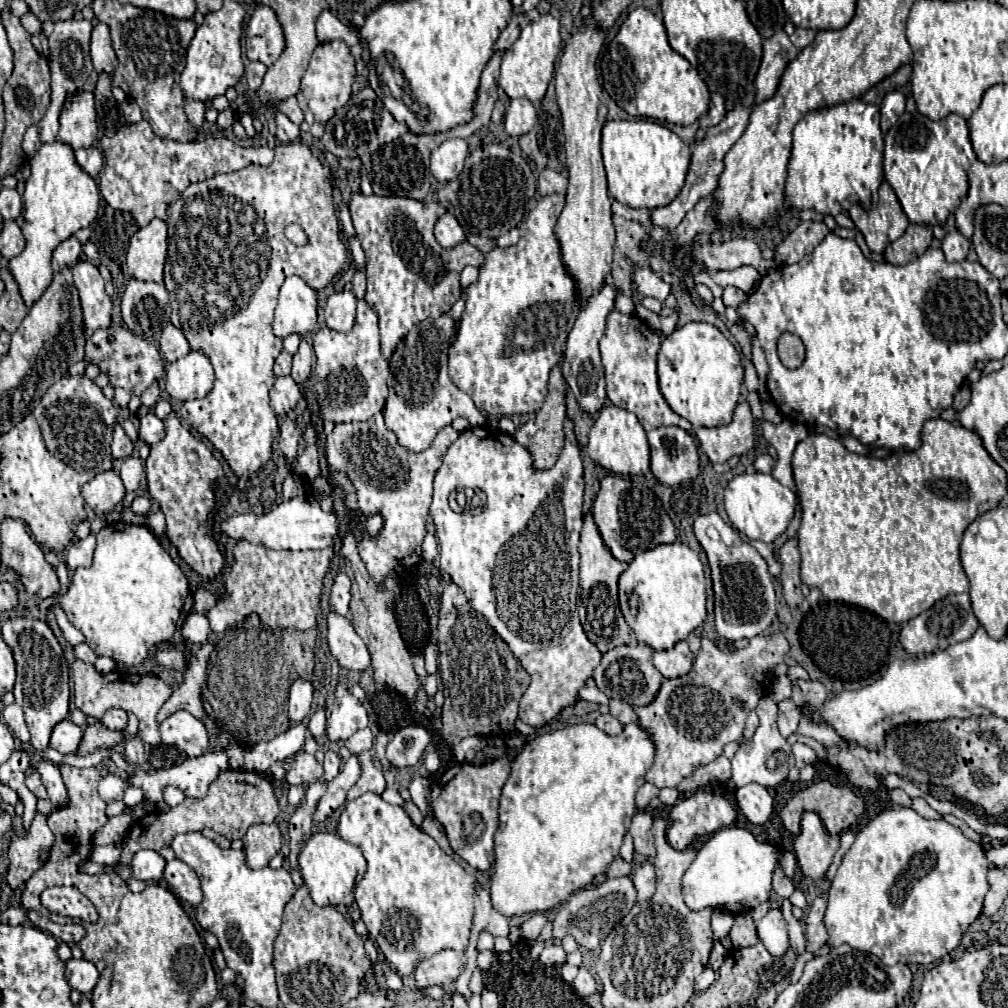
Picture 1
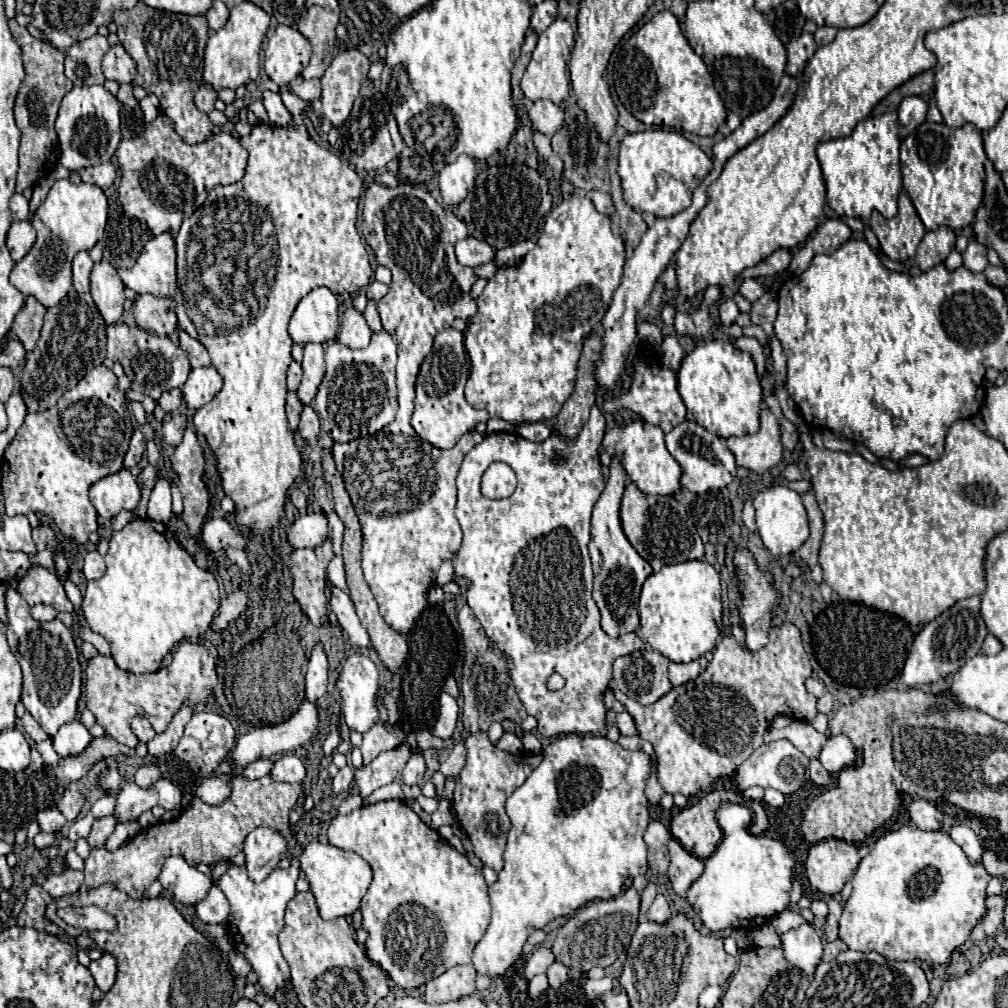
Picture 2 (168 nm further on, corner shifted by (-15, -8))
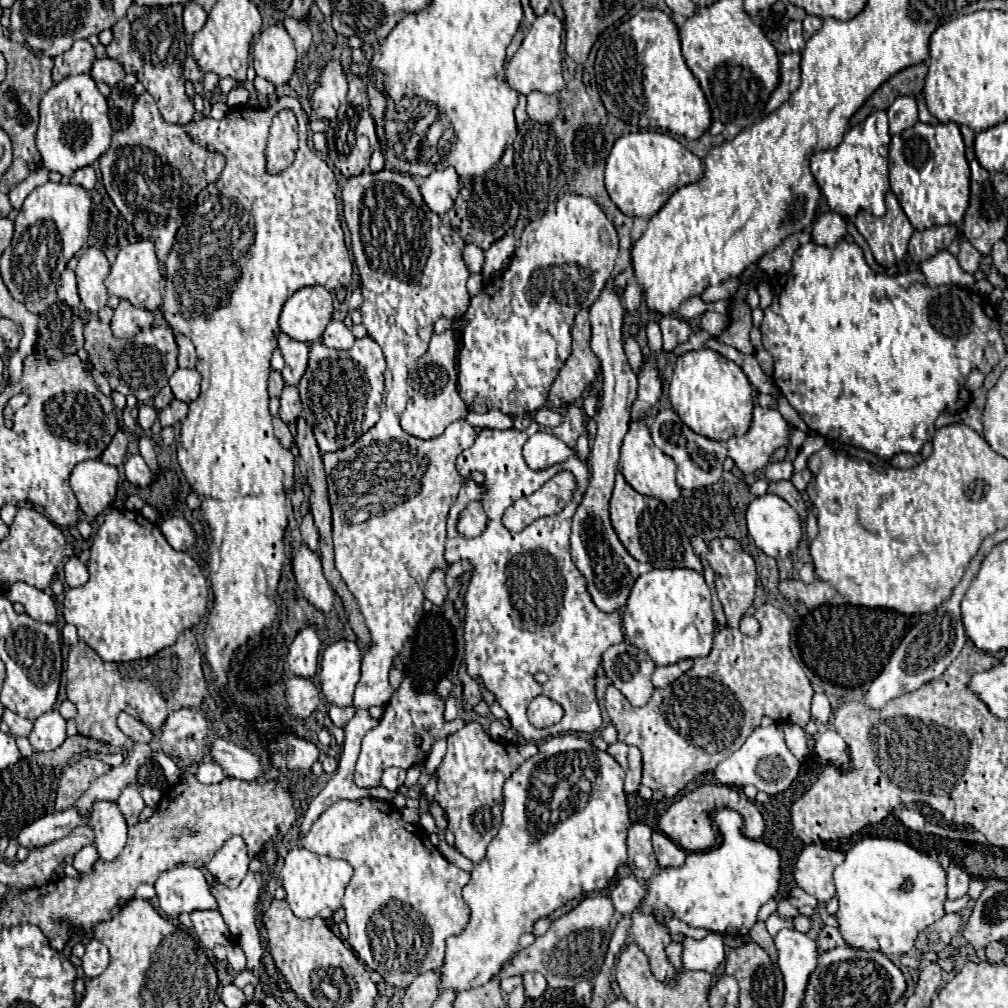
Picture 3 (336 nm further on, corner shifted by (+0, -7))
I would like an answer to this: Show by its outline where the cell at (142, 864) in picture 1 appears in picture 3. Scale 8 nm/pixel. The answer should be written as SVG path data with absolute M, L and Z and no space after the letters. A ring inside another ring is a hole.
M188 865L172 867L160 873L154 887L160 893L160 909L166 915L178 917L194 909L216 909L216 899L208 891L202 869Z

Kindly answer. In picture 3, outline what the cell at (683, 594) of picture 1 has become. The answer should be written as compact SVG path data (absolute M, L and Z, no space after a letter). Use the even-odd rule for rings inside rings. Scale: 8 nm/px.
M652 569L640 575L630 591L622 621L626 641L646 651L656 665L704 657L712 649L714 615L710 607L710 589L702 573L692 569Z

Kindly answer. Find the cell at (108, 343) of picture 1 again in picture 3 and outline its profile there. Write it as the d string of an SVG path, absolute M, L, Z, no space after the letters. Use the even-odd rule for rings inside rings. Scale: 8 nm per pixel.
M94 317L84 327L84 339L86 339L84 349L88 351L94 369L98 369L108 379L112 391L118 391L122 395L136 395L140 403L152 399L152 395L156 395L156 391L160 391L160 387L168 383L168 379L178 367L176 341L168 325L156 327L156 335L150 329L150 331L140 331L132 339L118 339L114 337L108 323L102 323L100 319Z

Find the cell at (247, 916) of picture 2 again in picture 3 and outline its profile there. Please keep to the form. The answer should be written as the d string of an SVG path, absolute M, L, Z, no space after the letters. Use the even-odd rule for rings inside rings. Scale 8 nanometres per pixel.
M248 871L244 881L236 889L230 889L230 887L222 885L218 879L214 879L214 883L210 885L210 893L214 895L214 899L218 903L218 911L224 917L224 923L230 931L230 937L238 947L242 947L242 951L248 959L248 969L250 971L258 971L262 967L262 953L264 953L262 943L260 943L260 933L258 933L258 927L256 927L260 889L262 889L262 875L254 873L254 871Z

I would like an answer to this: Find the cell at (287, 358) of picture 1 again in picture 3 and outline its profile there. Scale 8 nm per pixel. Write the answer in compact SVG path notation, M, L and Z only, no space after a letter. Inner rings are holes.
M272 371L270 373L270 383L268 383L268 393L270 397L278 397L284 389L284 379L282 379L282 373L280 371Z

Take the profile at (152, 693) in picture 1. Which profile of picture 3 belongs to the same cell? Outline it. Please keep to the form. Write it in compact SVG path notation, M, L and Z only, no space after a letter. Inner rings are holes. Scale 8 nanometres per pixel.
M184 631L172 647L166 647L148 659L128 663L106 663L84 641L78 641L70 647L68 655L66 693L78 709L76 727L80 735L129 750L134 742L116 725L120 711L132 713L152 733L158 733L172 711L198 707L204 701L206 679L202 673L202 655L196 647L196 637L192 631Z

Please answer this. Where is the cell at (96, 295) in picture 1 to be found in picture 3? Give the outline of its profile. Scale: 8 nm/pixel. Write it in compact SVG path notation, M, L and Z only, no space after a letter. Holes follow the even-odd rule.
M90 247L78 261L76 267L76 279L78 279L78 295L86 311L98 313L108 303L108 291L106 291L106 277L110 273L110 263L106 255Z

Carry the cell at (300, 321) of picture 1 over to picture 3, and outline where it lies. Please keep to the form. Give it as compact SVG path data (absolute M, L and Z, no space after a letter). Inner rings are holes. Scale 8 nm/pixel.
M302 287L284 303L280 331L296 341L312 343L322 337L332 311L332 295L324 287Z

